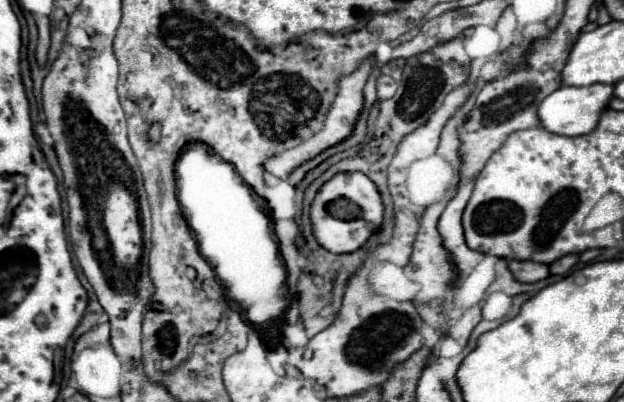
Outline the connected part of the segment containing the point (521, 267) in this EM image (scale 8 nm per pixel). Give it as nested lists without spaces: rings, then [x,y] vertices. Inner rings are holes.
[[[509,261],[509,271],[521,283],[535,283],[549,275],[547,265],[537,265],[533,261]]]

